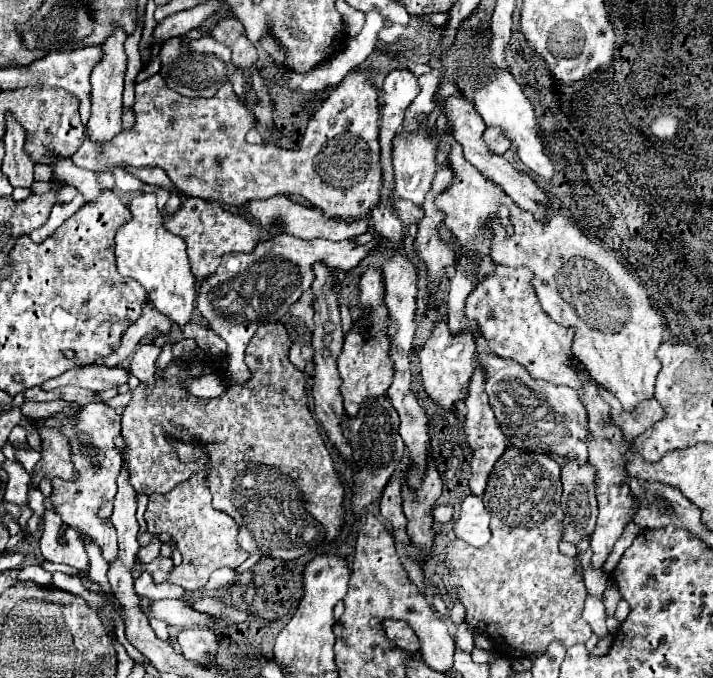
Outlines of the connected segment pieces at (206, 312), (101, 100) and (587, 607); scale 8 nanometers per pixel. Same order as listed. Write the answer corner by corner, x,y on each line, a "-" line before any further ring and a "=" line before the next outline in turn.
286,233
276,235
276,239
260,241
254,253
228,253
222,257
218,271
200,285
198,311
210,323
210,329
216,331
228,343
228,377
232,385
244,385
250,381
250,369
244,363
244,351
256,329
264,323
282,321
290,305
294,305
304,291
310,289
314,281
314,263
326,261
332,265
340,277
352,273
362,259
366,259
378,247
376,241
366,245
354,241
326,241
326,239
298,239
=
114,29
114,33
102,43
102,59
92,69
92,117
88,123
88,137
94,141
110,141
122,131
122,91
124,91
124,73
126,73
126,53
124,41
126,33
122,29
=
586,595
584,603
584,619
592,625
592,631
602,639
608,635
606,629
606,615
604,615
604,603
596,595

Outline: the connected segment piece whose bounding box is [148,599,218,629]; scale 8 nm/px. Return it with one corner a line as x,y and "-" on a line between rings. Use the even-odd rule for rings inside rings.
170,599
154,601
148,611
152,617
162,619
172,627
214,627
218,629
218,623
214,623
210,615
186,607
184,601
170,601

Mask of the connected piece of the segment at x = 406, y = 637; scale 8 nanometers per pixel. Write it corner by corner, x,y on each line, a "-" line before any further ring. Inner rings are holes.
384,621
384,631
388,635
390,641
394,641
402,651
406,653
416,653
420,649
420,643
418,643
418,637
414,633
414,629
408,625
408,623
402,623
402,621

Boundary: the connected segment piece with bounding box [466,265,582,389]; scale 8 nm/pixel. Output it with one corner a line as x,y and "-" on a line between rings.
498,265
494,277
482,281
482,285
478,285
478,289
466,299
466,317
478,325
478,331
494,355
524,365
532,377
578,389
578,385
582,385
582,375
566,365
566,361
572,359
570,345
574,329
558,327
558,323
542,313
530,279
526,267
510,269

